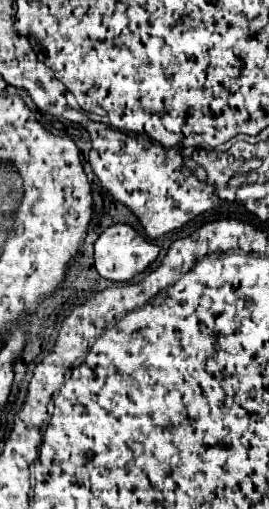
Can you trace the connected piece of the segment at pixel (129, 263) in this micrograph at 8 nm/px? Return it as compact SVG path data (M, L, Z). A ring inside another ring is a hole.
M114 225L110 229L106 229L96 245L94 245L94 257L96 257L96 271L100 273L100 277L108 279L108 281L130 281L132 277L140 275L142 271L148 269L148 265L158 257L160 247L152 241L146 241L144 237L140 237L130 225Z

